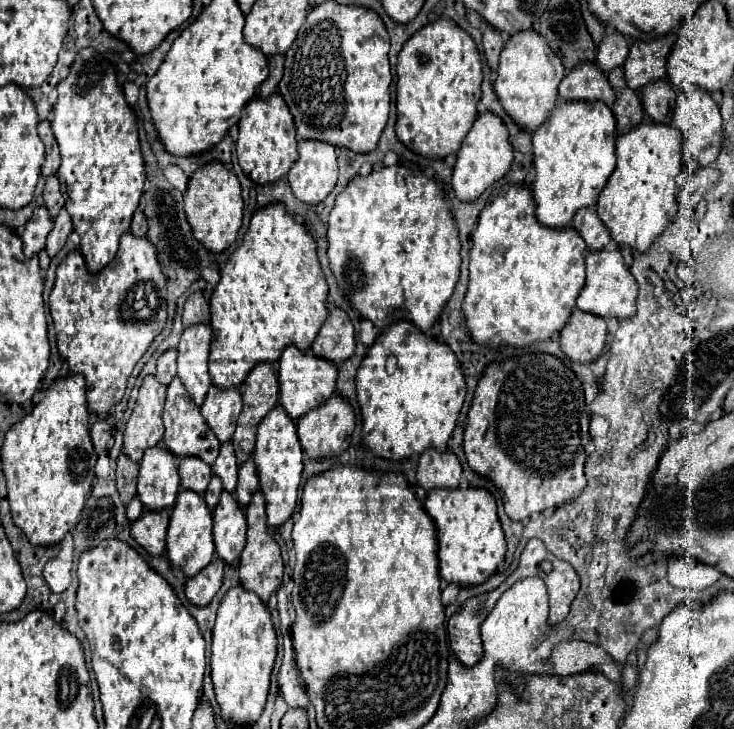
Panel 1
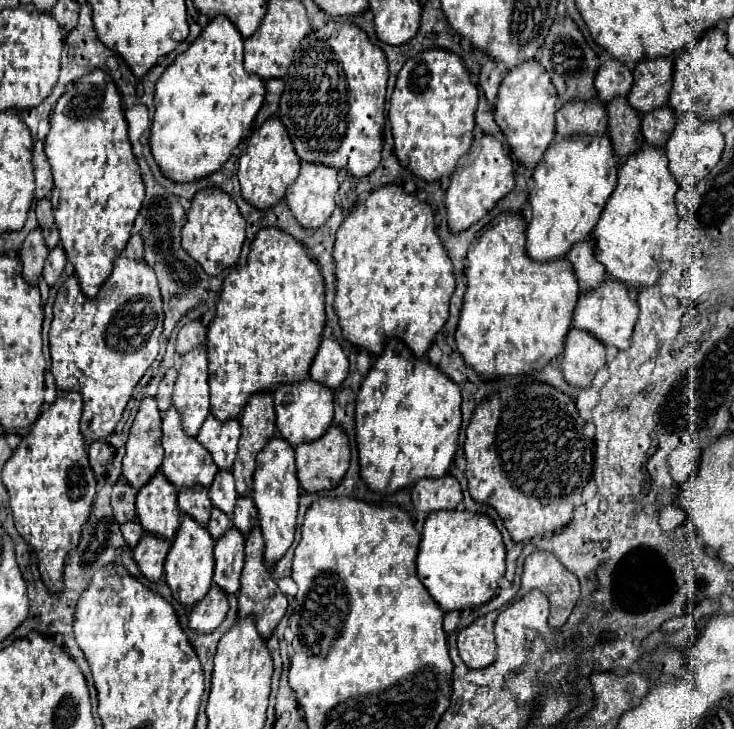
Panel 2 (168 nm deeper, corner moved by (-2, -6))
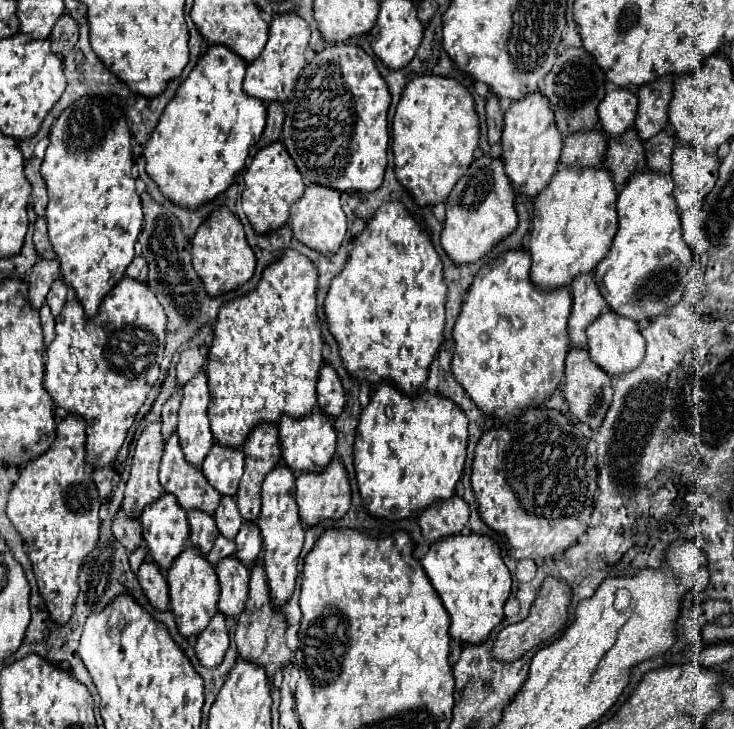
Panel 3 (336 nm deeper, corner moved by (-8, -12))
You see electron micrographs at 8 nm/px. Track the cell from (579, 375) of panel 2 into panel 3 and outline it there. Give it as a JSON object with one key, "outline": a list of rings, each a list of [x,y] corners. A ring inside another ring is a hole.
{"outline":[[[574,348],[568,352],[568,358],[566,358],[566,376],[562,384],[562,394],[570,404],[570,414],[576,416],[576,420],[580,422],[590,424],[592,430],[596,430],[598,422],[602,422],[602,418],[606,416],[606,410],[612,400],[610,376],[590,360],[590,354],[584,348]]]}

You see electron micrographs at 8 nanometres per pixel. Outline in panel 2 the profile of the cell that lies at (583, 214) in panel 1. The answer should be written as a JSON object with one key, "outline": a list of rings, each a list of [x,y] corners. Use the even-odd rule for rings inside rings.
{"outline":[[[590,240],[576,244],[566,254],[566,260],[574,268],[574,274],[576,274],[578,284],[580,284],[580,294],[586,294],[586,292],[594,290],[596,286],[600,286],[600,282],[606,276],[604,266],[600,266],[600,262],[594,256],[594,246]]]}

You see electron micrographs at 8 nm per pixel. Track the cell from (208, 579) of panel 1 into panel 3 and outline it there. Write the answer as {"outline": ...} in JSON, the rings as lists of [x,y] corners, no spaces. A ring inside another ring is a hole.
{"outline":[[[216,612],[216,616],[210,620],[208,628],[198,634],[196,656],[204,666],[214,668],[222,662],[222,656],[224,656],[226,648],[228,648],[226,616],[222,612]]]}

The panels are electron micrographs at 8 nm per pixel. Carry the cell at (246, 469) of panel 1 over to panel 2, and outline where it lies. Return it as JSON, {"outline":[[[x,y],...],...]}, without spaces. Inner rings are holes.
{"outline":[[[240,496],[238,502],[236,502],[236,510],[232,514],[232,520],[234,520],[234,526],[246,536],[248,530],[252,530],[252,526],[258,524],[258,512],[256,512],[256,506],[252,502],[250,496]]]}

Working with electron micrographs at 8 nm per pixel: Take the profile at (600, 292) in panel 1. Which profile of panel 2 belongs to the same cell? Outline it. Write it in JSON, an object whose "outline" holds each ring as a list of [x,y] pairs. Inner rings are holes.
{"outline":[[[606,278],[596,290],[592,290],[590,294],[582,294],[578,298],[572,326],[578,328],[578,330],[590,332],[594,338],[604,342],[604,346],[614,346],[618,350],[628,350],[638,314],[640,314],[640,310],[630,300],[630,296],[626,292],[626,286],[622,286],[620,282],[614,282],[612,278]]]}

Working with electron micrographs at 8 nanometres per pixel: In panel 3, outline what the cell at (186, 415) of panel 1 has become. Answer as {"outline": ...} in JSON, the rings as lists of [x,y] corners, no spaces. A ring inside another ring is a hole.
{"outline":[[[176,432],[166,440],[160,464],[160,484],[166,492],[176,496],[178,504],[184,510],[198,508],[214,514],[214,510],[218,508],[220,492],[206,482],[206,476],[200,468],[186,462]]]}

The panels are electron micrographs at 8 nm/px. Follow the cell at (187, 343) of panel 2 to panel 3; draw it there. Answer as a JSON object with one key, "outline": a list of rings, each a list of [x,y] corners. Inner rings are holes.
{"outline":[[[200,346],[186,348],[180,354],[180,360],[176,366],[176,382],[186,384],[190,380],[190,376],[194,376],[194,372],[204,368],[204,364],[206,364],[206,356],[204,356],[204,350]]]}

